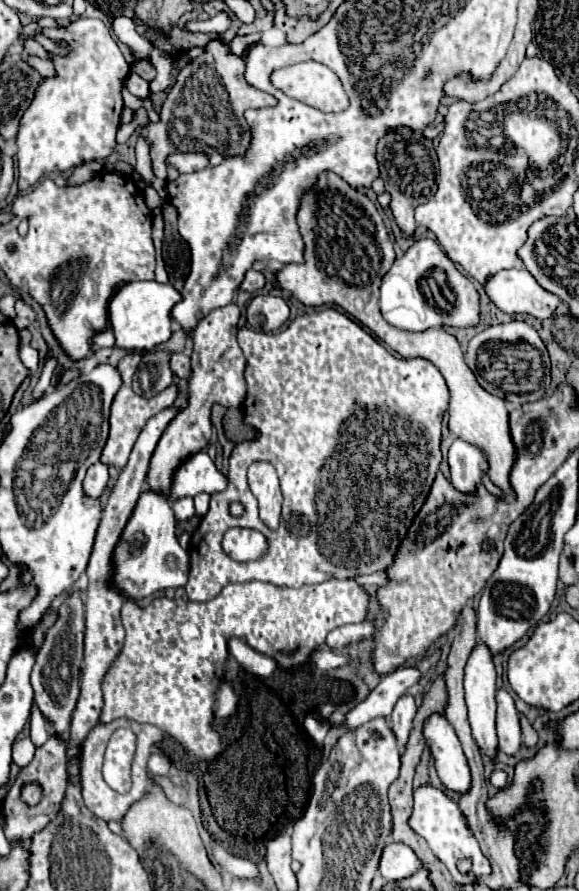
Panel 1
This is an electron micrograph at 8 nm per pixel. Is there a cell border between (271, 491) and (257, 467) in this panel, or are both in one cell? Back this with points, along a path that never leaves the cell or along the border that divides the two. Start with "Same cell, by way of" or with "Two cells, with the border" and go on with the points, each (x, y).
Same cell, by way of (272, 487)

